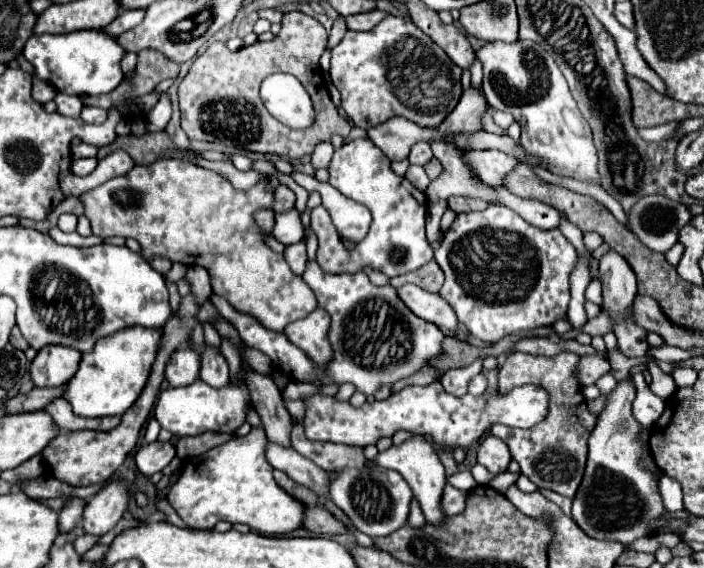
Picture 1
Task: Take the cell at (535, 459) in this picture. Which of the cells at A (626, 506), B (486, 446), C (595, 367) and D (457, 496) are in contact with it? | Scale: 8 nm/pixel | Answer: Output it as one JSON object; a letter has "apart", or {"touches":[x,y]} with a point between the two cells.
{"A":{"touches":[586,457]},"B":{"touches":[504,443]},"C":{"touches":[577,372]},"D":"apart"}

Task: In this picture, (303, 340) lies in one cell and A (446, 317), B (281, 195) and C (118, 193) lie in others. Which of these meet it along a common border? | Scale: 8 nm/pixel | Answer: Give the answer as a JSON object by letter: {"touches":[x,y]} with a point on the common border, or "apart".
{"A":"apart","B":"apart","C":{"touches":[300,318]}}

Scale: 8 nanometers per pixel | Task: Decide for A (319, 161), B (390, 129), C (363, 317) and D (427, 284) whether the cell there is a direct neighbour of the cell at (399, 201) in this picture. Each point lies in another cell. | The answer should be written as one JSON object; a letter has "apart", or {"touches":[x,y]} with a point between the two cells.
{"A":{"touches":[331,159]},"B":{"touches":[379,148]},"C":{"touches":[334,272]},"D":{"touches":[412,270]}}

